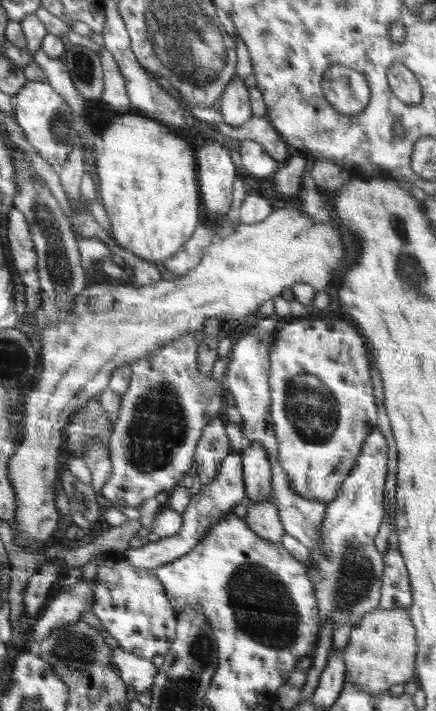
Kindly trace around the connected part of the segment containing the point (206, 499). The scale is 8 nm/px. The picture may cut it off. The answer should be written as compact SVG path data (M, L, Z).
M230 452L226 458L222 459L222 464L218 468L215 480L206 488L194 496L183 512L182 528L178 534L161 538L158 541L149 541L148 544L138 548L129 548L122 552L122 560L136 570L156 570L164 564L174 562L190 552L202 540L202 535L210 529L220 517L232 513L234 507L246 499L246 488L242 472L241 452Z

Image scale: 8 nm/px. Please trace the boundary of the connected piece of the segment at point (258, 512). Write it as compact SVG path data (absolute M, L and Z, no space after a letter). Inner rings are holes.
M272 498L260 503L247 500L247 505L247 512L243 519L250 529L266 540L280 543L285 530L278 518L278 509Z

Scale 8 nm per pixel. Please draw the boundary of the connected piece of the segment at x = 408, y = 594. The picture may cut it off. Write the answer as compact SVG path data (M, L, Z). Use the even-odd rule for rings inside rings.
M389 542L383 563L385 568L378 608L382 610L402 608L408 611L413 602L412 587L409 572L395 543Z

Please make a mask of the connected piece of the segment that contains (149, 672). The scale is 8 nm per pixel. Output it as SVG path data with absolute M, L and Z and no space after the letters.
M120 647L113 650L113 667L120 675L120 679L127 686L141 694L151 689L156 671L151 660L137 657Z

